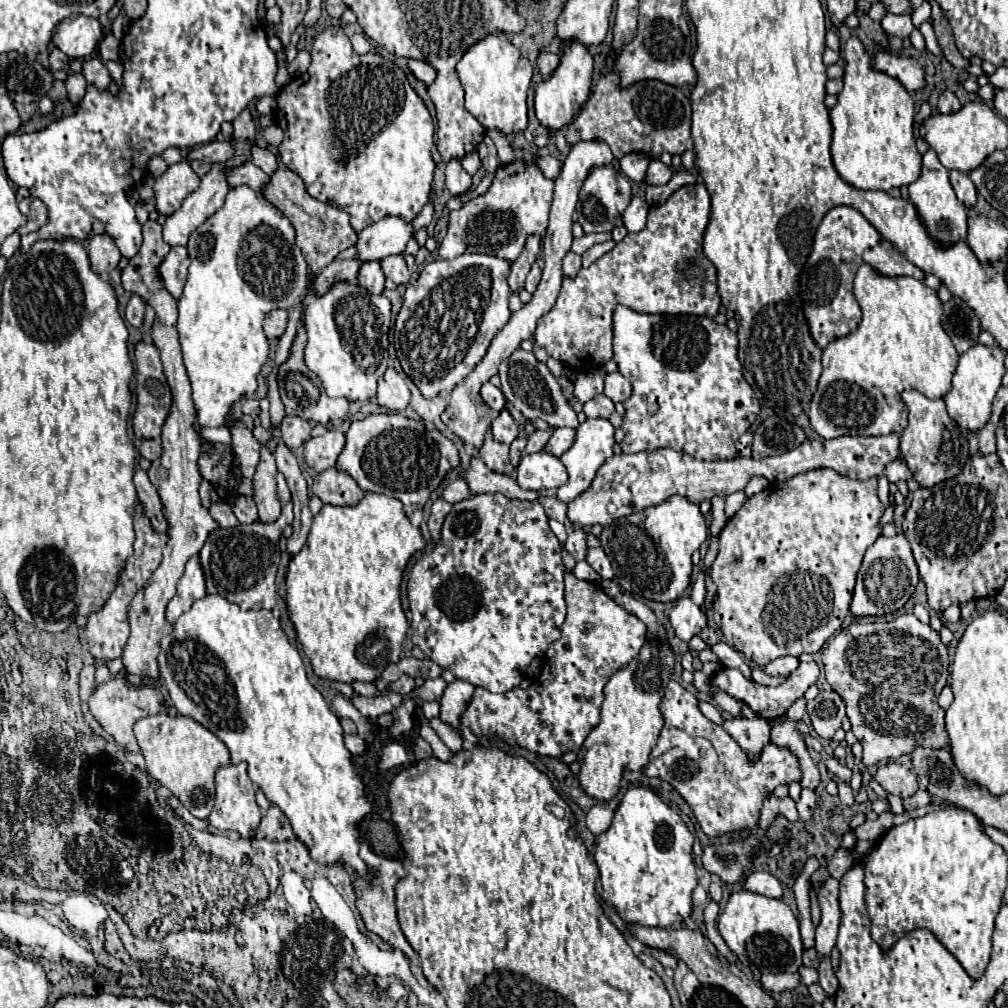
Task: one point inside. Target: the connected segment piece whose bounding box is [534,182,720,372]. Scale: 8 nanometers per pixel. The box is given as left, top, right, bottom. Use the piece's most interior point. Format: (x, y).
(662, 269)

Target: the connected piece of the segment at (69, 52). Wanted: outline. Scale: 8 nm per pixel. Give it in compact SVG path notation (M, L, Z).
M72 14L60 24L60 30L56 30L56 38L52 42L68 58L88 58L96 52L102 38L104 30L96 18Z

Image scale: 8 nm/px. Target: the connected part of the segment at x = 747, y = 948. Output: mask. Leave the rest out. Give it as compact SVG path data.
M740 890L730 896L726 908L718 916L718 932L728 944L728 948L738 956L742 966L750 968L758 978L762 974L780 974L780 972L798 972L802 966L802 940L798 930L798 920L790 906L782 900L764 898L760 894Z

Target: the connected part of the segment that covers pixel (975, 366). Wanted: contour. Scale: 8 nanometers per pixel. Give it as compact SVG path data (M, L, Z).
M974 344L970 350L960 354L956 374L952 378L952 388L944 396L948 414L960 424L966 426L968 430L978 430L988 422L990 412L992 412L992 400L1000 388L1000 380L1004 376L1004 352L1000 346L984 346L984 344Z

